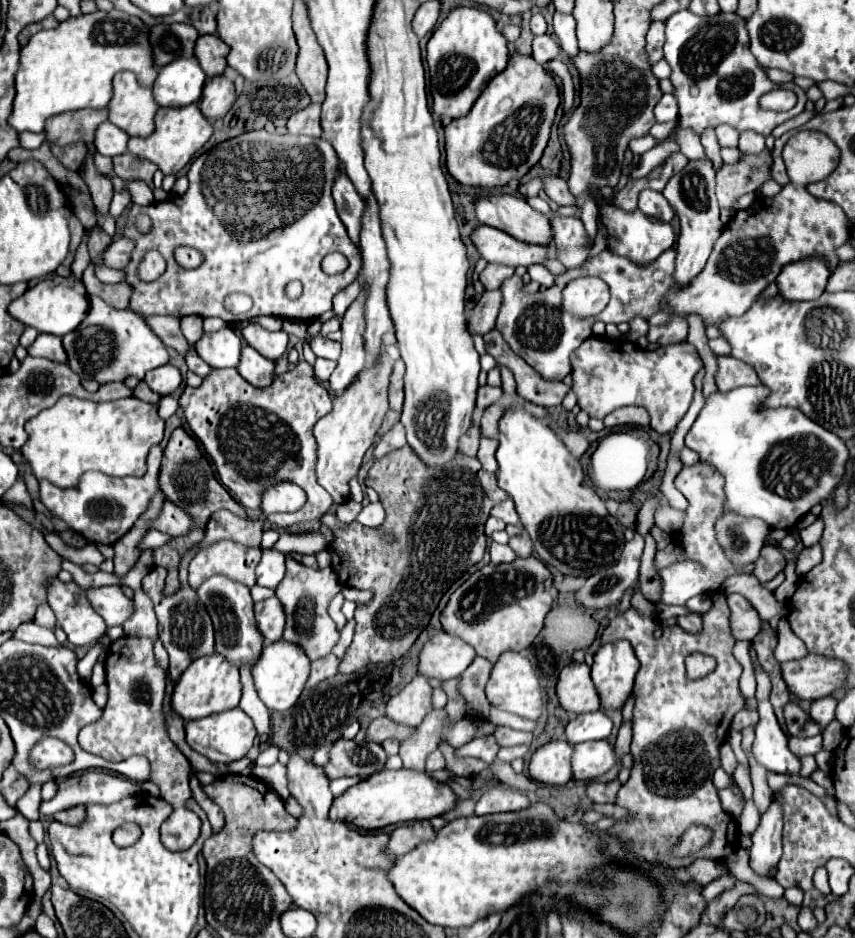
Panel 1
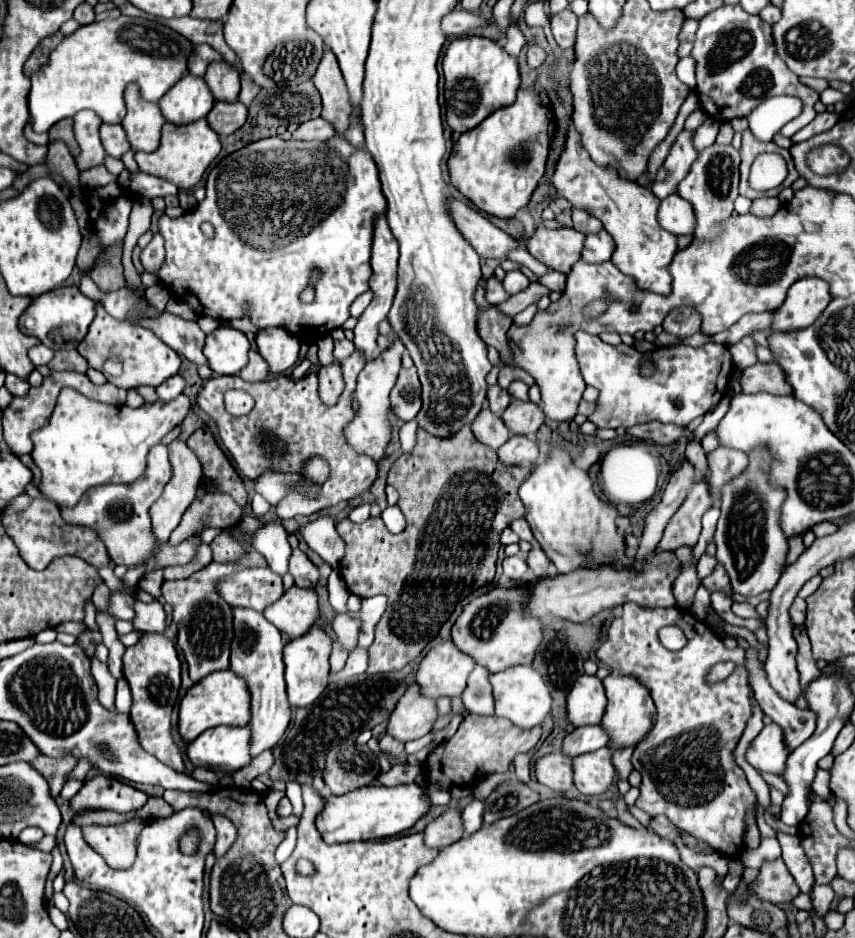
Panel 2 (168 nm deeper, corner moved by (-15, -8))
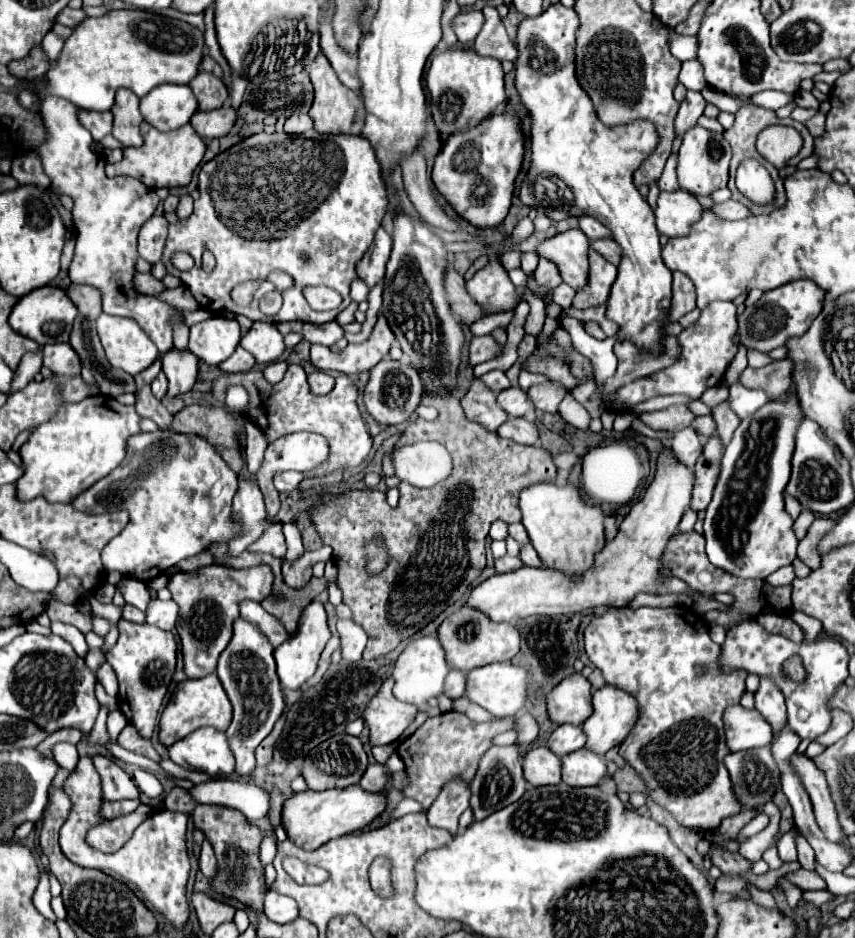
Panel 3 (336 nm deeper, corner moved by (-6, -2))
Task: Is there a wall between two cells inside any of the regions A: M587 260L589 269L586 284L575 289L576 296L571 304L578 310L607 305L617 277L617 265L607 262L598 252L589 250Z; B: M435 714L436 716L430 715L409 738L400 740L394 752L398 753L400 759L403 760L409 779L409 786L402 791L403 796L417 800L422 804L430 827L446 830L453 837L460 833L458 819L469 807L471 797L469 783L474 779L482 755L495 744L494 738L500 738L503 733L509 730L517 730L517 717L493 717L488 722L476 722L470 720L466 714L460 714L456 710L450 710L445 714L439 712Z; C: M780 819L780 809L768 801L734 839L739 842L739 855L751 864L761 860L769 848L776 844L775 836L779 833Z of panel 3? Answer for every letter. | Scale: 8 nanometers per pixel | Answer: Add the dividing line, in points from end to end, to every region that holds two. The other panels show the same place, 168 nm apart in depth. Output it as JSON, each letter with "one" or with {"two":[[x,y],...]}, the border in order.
{"A":"one","B":{"two":[[468,783],[459,778],[450,780],[439,791],[437,798],[425,811]]},"C":{"two":[[760,811],[763,811],[769,817],[768,823],[760,831],[739,843]]}}

